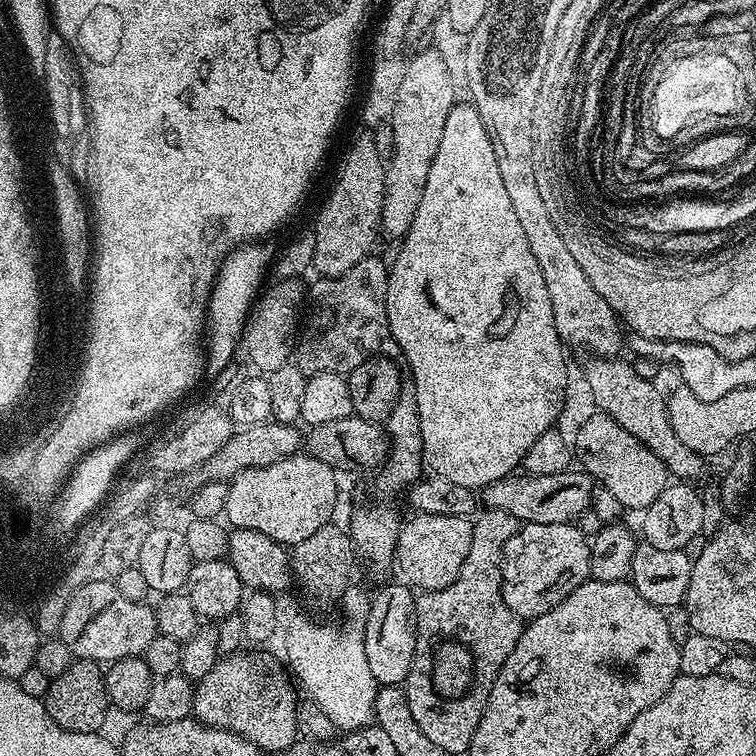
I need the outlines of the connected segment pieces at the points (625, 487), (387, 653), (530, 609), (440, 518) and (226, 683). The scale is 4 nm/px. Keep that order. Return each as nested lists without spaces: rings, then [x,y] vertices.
[[[603,414],[595,415],[577,430],[576,440],[574,436],[574,456],[579,467],[587,472],[599,487],[614,494],[624,510],[648,508],[650,502],[654,502],[654,498],[658,498],[658,494],[662,494],[662,490],[667,488],[670,483],[667,466],[661,462],[658,454],[654,454],[645,444],[638,442],[638,438],[634,438],[634,434],[626,434],[626,430],[622,430],[622,426],[618,426],[618,422],[614,422],[614,418]]]
[[[407,583],[388,584],[372,596],[365,624],[365,650],[370,671],[380,686],[403,685],[410,674],[416,649],[416,596]]]
[[[575,523],[526,524],[504,547],[502,558],[502,598],[521,621],[546,614],[589,579],[592,545]]]
[[[412,514],[400,526],[396,543],[395,563],[400,564],[400,572],[413,589],[420,592],[442,590],[458,578],[466,554],[472,545],[472,520],[466,516],[451,517],[448,514]]]
[[[241,650],[221,655],[217,659],[214,670],[210,670],[210,674],[206,674],[206,678],[195,681],[192,716],[206,728],[221,728],[246,738],[261,753],[279,754],[296,743],[298,739],[300,709],[298,699],[296,700],[296,692],[292,689],[293,681],[279,659],[277,659],[278,661],[271,660],[268,656],[259,656],[256,652],[248,651]]]

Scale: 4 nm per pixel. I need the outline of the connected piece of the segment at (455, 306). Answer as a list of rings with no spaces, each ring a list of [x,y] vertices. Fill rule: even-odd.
[[[458,102],[450,110],[450,115],[446,117],[446,126],[442,130],[442,142],[438,142],[438,154],[434,154],[434,162],[430,162],[430,174],[426,178],[426,190],[422,190],[422,202],[418,202],[418,214],[414,214],[414,222],[410,222],[410,230],[405,234],[403,240],[399,241],[396,252],[396,261],[391,261],[388,270],[388,289],[386,290],[386,314],[388,315],[388,330],[391,339],[396,340],[400,347],[400,352],[404,355],[403,363],[408,363],[407,371],[414,378],[414,386],[418,394],[418,418],[422,418],[422,446],[424,447],[425,465],[435,475],[441,476],[456,482],[458,486],[468,487],[471,490],[484,488],[490,482],[498,482],[502,478],[513,475],[523,465],[526,454],[542,434],[553,431],[556,419],[560,416],[560,411],[564,408],[564,391],[568,388],[568,364],[564,361],[566,345],[558,334],[558,326],[554,326],[554,310],[550,306],[550,294],[546,294],[546,282],[542,282],[542,270],[538,270],[538,262],[534,262],[534,254],[530,254],[530,246],[526,243],[526,234],[522,234],[522,225],[518,222],[518,214],[510,203],[510,198],[506,195],[506,189],[502,183],[502,174],[498,171],[498,158],[494,158],[494,146],[482,118],[478,114],[476,105],[471,102]]]

